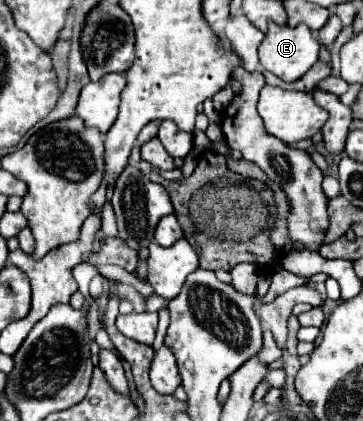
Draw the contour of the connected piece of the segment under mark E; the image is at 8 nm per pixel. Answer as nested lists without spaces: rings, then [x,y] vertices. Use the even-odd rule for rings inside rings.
[[[270,22],[268,32],[258,48],[260,64],[286,82],[294,82],[294,80],[302,78],[310,70],[310,66],[314,66],[314,62],[318,60],[318,52],[320,52],[320,44],[306,24],[290,28],[290,26],[278,26],[278,24]]]

